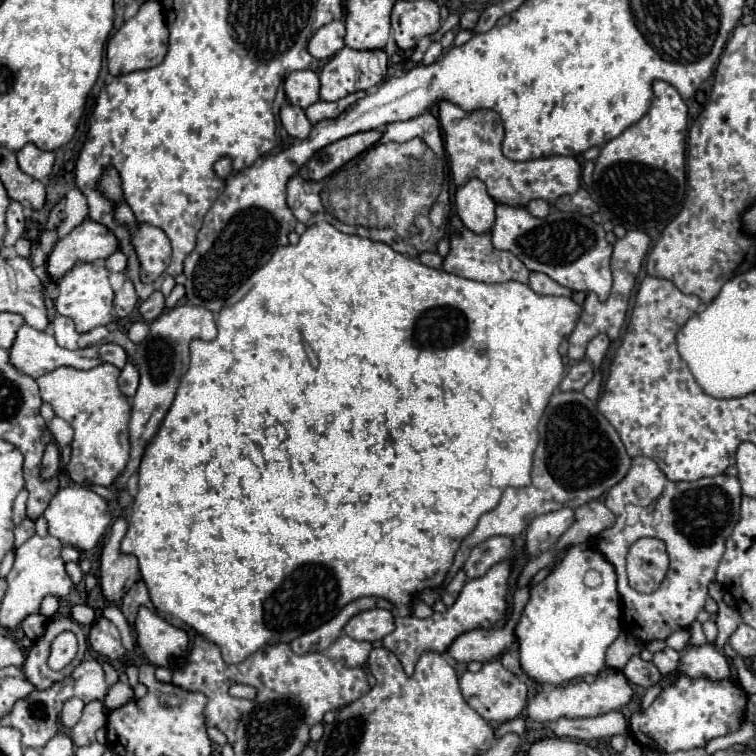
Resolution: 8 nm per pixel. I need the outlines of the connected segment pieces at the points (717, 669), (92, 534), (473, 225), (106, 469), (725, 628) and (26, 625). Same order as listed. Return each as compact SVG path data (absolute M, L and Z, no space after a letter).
M712 644L690 646L682 652L680 658L680 674L690 678L710 678L710 680L730 680L730 660Z
M66 486L54 494L48 508L44 510L44 518L48 522L48 534L56 536L62 544L74 546L78 550L90 550L98 544L108 524L112 522L112 510L110 504L96 492L84 486Z
M470 180L462 188L458 188L456 212L462 224L474 234L486 234L492 230L496 220L496 202L486 192L482 180Z
M100 364L92 370L60 366L54 372L48 372L36 380L42 400L54 408L56 416L64 418L74 428L74 440L70 444L72 460L66 470L76 484L88 482L110 486L128 462L130 404L118 388L118 376L118 368L114 368L112 364Z
M718 602L718 606L720 606L720 610L718 610L718 618L716 618L716 626L718 626L716 646L722 648L728 642L730 634L742 624L742 616L736 608L730 608L724 602Z
M30 614L30 616L26 616L24 620L22 620L22 630L24 630L24 634L34 642L40 634L42 634L42 628L44 628L44 622L46 622L46 618L42 616L42 614Z

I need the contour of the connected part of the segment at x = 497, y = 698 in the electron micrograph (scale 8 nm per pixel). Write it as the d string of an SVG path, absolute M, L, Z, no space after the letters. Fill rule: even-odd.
M490 660L482 666L480 672L464 672L460 678L460 688L466 698L466 702L484 718L494 722L508 722L520 716L520 712L526 706L528 700L528 688L526 684L516 678L512 672L508 672L500 660Z

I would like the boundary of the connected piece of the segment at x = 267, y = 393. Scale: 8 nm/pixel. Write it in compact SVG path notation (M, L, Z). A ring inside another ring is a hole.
M320 224L320 226L310 226L302 236L300 242L296 246L288 244L278 248L272 258L260 268L256 270L240 288L238 292L226 300L224 308L218 312L216 316L216 326L218 326L218 336L210 342L204 340L192 340L190 342L190 368L184 374L184 378L180 380L180 386L176 390L176 398L158 430L158 434L154 436L154 440L148 444L142 464L140 464L140 480L138 480L138 496L132 502L132 514L128 520L128 532L121 543L122 554L132 554L138 558L138 566L140 566L140 576L148 586L148 594L152 604L156 606L158 612L166 612L172 614L176 618L180 618L184 624L188 624L190 628L194 628L198 634L202 634L208 640L214 640L214 644L218 644L222 648L222 658L228 664L238 664L238 660L244 660L246 656L254 654L258 648L266 646L266 644L280 644L280 642L292 642L294 638L312 632L316 628L320 628L322 624L326 624L328 620L332 620L348 602L362 598L362 596L378 596L378 598L386 598L390 600L396 608L394 608L394 616L410 616L410 604L412 604L412 594L422 590L422 588L438 588L450 568L450 562L454 560L454 554L460 546L460 542L464 540L464 536L468 536L478 518L484 512L490 512L502 492L508 486L528 486L530 484L530 468L532 468L532 454L534 448L538 444L538 420L552 396L552 392L558 388L560 380L562 380L562 372L564 372L564 364L558 346L562 342L562 338L566 334L572 334L574 324L580 318L582 308L570 300L570 298L558 298L558 296L538 296L530 290L530 286L526 284L518 284L518 282L504 282L504 284L484 284L484 282L474 282L474 280L466 280L462 276L456 274L448 274L444 270L436 270L430 266L424 266L418 260L412 260L396 250L392 250L388 244L384 242L374 242L368 238L360 238L360 236L348 236L338 232L334 226L330 224ZM478 348L486 348L486 354L478 354Z

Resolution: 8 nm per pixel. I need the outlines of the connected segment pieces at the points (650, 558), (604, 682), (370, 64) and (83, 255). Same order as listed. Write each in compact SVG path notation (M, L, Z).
M640 538L628 550L628 580L638 592L654 592L668 572L666 544L658 538Z
M604 668L592 684L588 682L570 682L564 686L548 688L536 694L528 704L528 716L536 722L556 722L558 718L588 718L588 716L600 716L610 710L618 710L632 698L632 686L628 678L614 668Z
M344 46L338 54L334 54L320 72L320 100L336 102L352 92L368 90L374 84L380 84L386 76L388 54L386 50L352 50Z
M84 220L66 238L58 240L48 258L48 276L56 282L78 262L108 258L118 248L116 236L102 224Z

